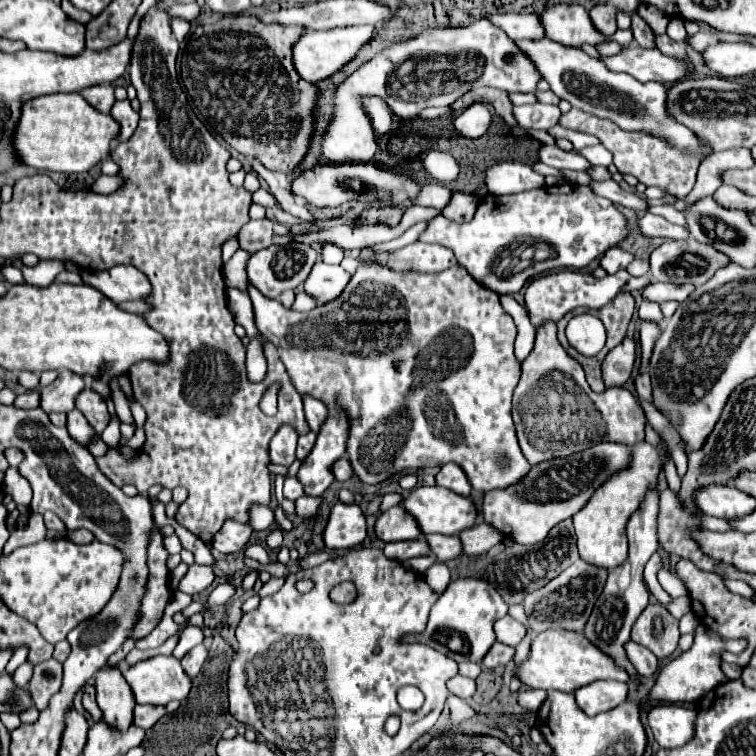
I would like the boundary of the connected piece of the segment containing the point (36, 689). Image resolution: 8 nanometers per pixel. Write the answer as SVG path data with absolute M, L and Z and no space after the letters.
M48 659L46 663L34 667L28 691L38 711L46 709L50 697L58 693L60 687L62 687L62 663L58 663L56 659Z

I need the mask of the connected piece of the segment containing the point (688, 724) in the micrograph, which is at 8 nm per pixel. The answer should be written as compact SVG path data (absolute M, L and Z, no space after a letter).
M658 703L648 711L648 725L660 747L680 747L690 739L690 735L694 735L694 709Z

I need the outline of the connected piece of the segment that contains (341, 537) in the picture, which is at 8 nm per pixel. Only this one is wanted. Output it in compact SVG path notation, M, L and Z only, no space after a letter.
M336 503L330 511L326 529L324 529L324 545L328 549L354 549L366 537L366 519L360 507Z

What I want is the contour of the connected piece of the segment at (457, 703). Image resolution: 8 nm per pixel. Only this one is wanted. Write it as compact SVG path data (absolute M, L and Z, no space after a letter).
M456 695L448 696L446 704L448 704L451 712L450 717L452 717L452 723L454 723L454 725L458 725L458 723L462 723L464 719L470 719L470 717L476 715L476 711L474 711L466 701L462 701L462 699L456 697Z

